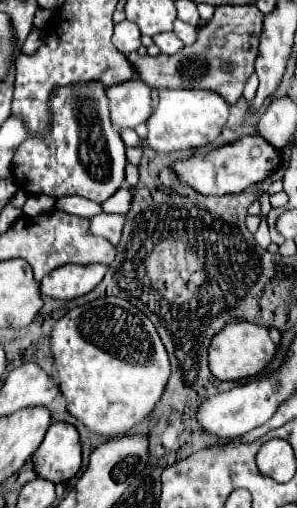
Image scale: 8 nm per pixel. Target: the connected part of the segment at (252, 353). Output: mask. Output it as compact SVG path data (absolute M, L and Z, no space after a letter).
M233 319L219 333L215 333L209 345L209 369L219 381L247 379L257 375L271 361L273 353L275 353L275 343L271 341L269 331L265 327L253 325L245 319Z

